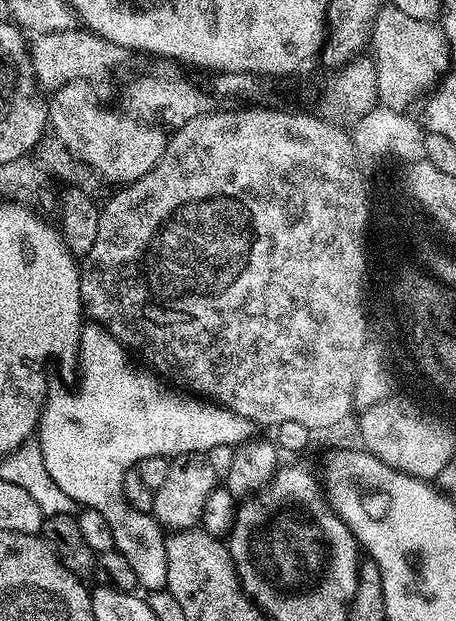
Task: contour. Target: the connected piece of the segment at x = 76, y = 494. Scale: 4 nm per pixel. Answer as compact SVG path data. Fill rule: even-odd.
M95 325L82 326L79 352L81 388L74 395L61 395L46 402L39 424L39 442L51 481L55 481L55 485L59 485L59 489L63 489L63 493L82 508L95 509L95 513L100 513L107 520L107 525L111 525L114 548L127 557L135 572L138 588L151 592L162 590L167 581L167 535L152 514L137 511L129 504L123 489L125 475L147 457L205 453L215 445L236 448L254 434L255 425L200 397L180 399L175 392L164 387L166 384L160 378L136 371L128 358L130 356L125 349L107 331Z

